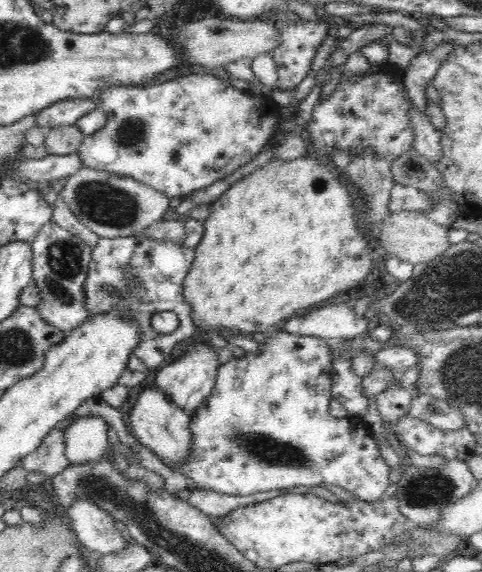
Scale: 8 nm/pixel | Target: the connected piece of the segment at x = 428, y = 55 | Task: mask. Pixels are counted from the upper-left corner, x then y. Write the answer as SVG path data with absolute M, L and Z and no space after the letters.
M442 42L432 52L421 52L416 55L404 70L404 84L412 104L416 105L425 115L427 102L426 84L437 73L442 61L456 48L449 42Z

